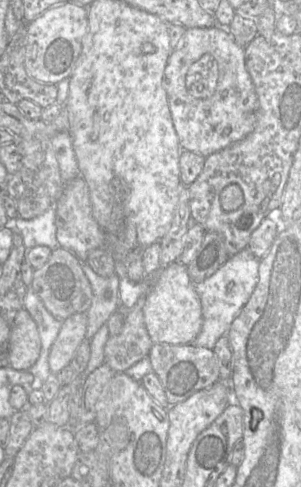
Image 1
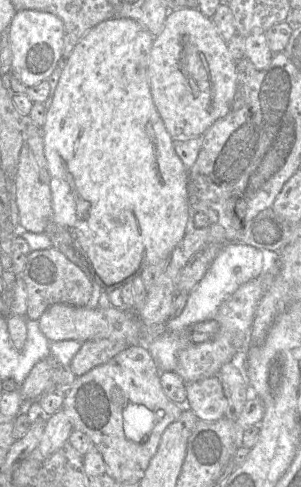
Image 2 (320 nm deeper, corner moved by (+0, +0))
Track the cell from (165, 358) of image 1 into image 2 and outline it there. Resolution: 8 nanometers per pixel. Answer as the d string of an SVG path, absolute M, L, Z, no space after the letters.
M218 375L186 383L186 407L199 420L214 422L225 417L228 400Z

